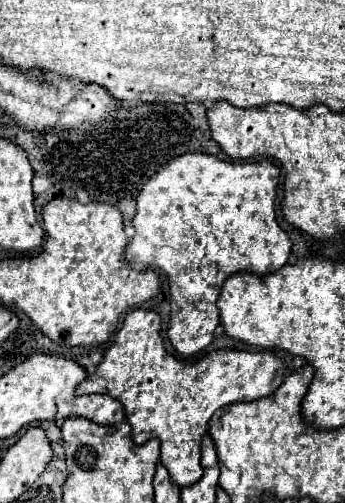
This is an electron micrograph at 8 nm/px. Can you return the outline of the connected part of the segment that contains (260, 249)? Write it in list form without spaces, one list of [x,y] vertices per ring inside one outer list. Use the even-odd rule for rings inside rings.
[[[186,153],[186,155],[180,155],[176,157],[174,161],[166,163],[164,167],[160,167],[160,171],[150,177],[150,181],[146,181],[146,185],[142,187],[140,195],[138,195],[138,205],[136,205],[136,215],[134,215],[134,229],[136,229],[136,235],[132,237],[130,245],[126,247],[126,261],[136,267],[136,269],[162,269],[168,279],[170,279],[170,293],[172,293],[172,313],[170,313],[170,329],[168,329],[168,339],[172,341],[174,349],[184,355],[184,357],[194,357],[196,353],[204,351],[210,343],[212,343],[212,337],[214,337],[214,329],[218,327],[220,323],[220,317],[218,317],[218,307],[216,307],[216,299],[218,299],[218,293],[220,293],[220,287],[224,285],[224,281],[232,275],[232,273],[238,273],[238,271],[246,271],[246,273],[254,273],[254,275],[270,275],[270,273],[276,273],[278,269],[282,269],[286,263],[288,263],[288,255],[290,255],[290,239],[288,235],[280,229],[280,225],[276,223],[276,211],[274,211],[274,205],[276,205],[276,187],[278,187],[278,177],[280,177],[280,169],[270,163],[270,161],[254,161],[254,163],[230,163],[230,161],[220,161],[212,155],[202,155],[202,153]]]

